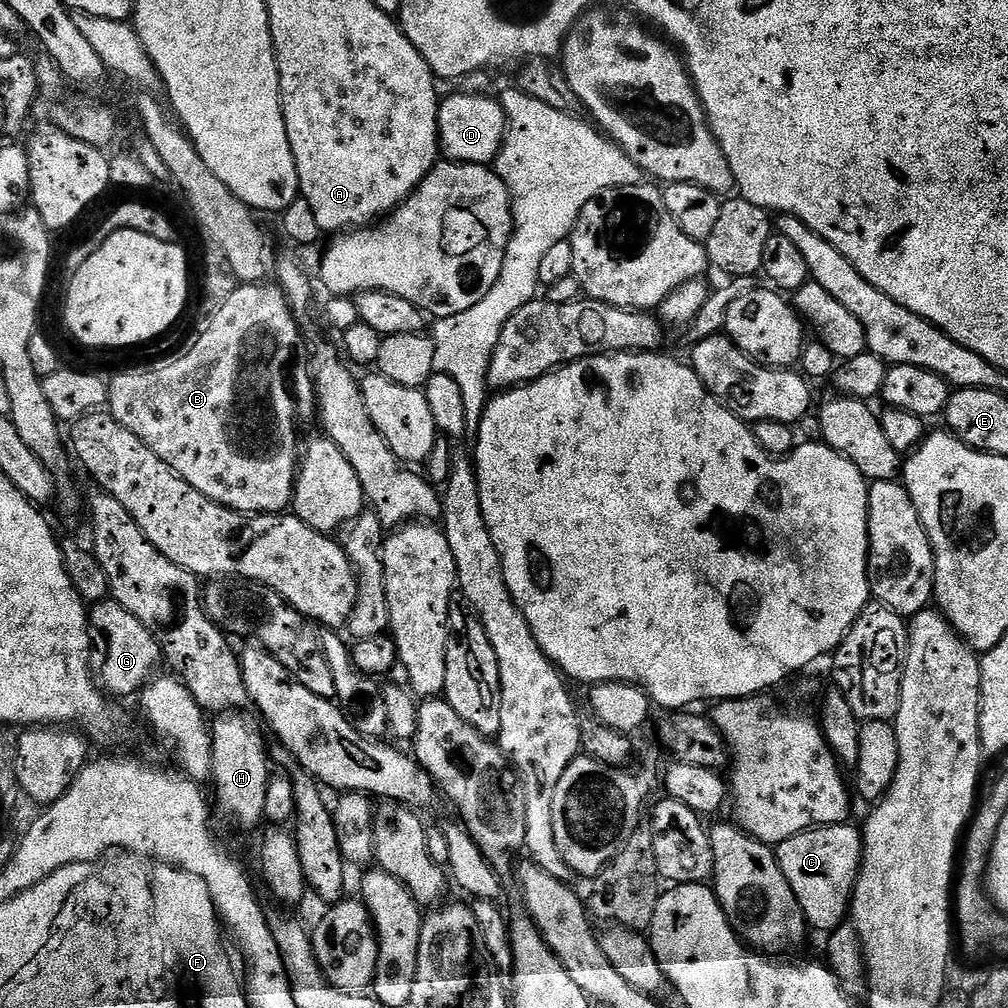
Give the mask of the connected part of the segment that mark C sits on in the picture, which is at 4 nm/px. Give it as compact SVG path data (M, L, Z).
M852 822L830 824L827 828L810 828L784 840L775 849L786 882L794 890L808 921L809 929L831 934L844 923L852 905L852 892L860 876L860 861L864 858L864 837Z

